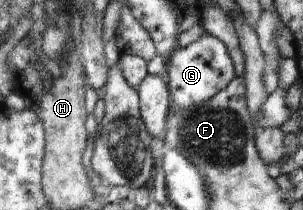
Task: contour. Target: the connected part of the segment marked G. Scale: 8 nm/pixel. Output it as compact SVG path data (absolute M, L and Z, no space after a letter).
M208 33L202 34L196 42L192 42L186 48L174 50L166 58L166 63L165 79L170 92L172 108L180 108L180 110L195 109L197 106L206 104L212 100L212 96L224 90L236 77L236 68L226 44Z

